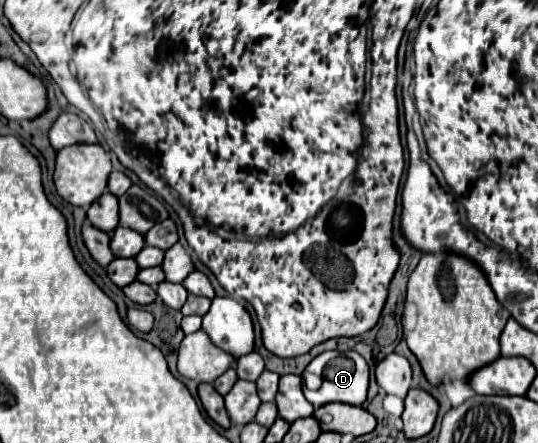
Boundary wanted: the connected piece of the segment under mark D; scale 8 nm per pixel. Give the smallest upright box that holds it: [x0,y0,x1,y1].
[305,351,369,409]

